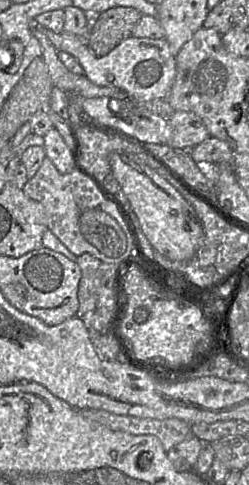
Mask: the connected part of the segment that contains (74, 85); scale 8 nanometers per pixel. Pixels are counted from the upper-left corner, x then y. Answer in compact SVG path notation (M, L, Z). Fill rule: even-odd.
M32 29L32 33L42 46L43 55L41 58L47 66L48 74L54 87L63 90L70 96L128 98L128 93L119 88L97 86L84 75L70 72L59 60L58 50L47 36L37 29Z

